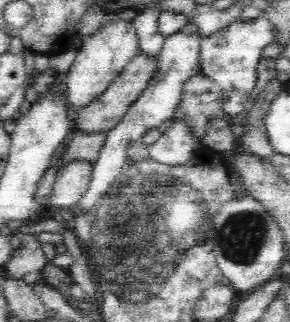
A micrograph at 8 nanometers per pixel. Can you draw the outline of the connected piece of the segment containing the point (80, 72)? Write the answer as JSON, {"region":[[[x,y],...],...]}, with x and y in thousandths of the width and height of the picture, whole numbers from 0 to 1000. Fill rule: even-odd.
{"region":[[[379,53],[376,68],[328,106],[293,112],[286,143],[262,161],[231,227],[224,304],[238,329],[276,332],[321,301],[341,298],[369,264],[428,214],[428,205],[479,171],[476,118],[452,68]]]}

